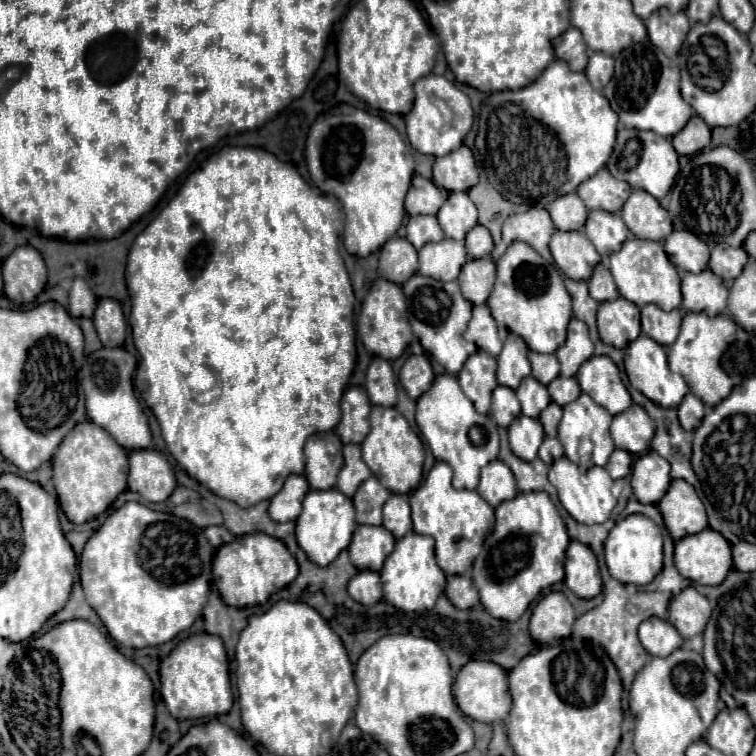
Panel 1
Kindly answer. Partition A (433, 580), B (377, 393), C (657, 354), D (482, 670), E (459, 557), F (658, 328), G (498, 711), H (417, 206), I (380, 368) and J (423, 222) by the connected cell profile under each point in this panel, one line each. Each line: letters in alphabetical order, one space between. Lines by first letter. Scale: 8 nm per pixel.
A
B I
C
D G
E
F
H
J

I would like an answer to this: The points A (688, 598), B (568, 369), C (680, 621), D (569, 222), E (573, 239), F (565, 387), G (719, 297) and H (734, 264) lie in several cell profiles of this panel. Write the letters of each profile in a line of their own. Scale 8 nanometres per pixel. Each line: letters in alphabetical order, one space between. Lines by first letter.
A C
B
D
E
F
G
H

